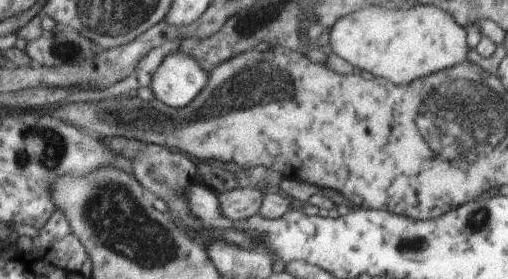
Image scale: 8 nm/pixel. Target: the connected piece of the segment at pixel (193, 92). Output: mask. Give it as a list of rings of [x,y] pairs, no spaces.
[[[177,51],[163,59],[149,85],[156,99],[181,110],[194,103],[211,79],[207,67]]]

